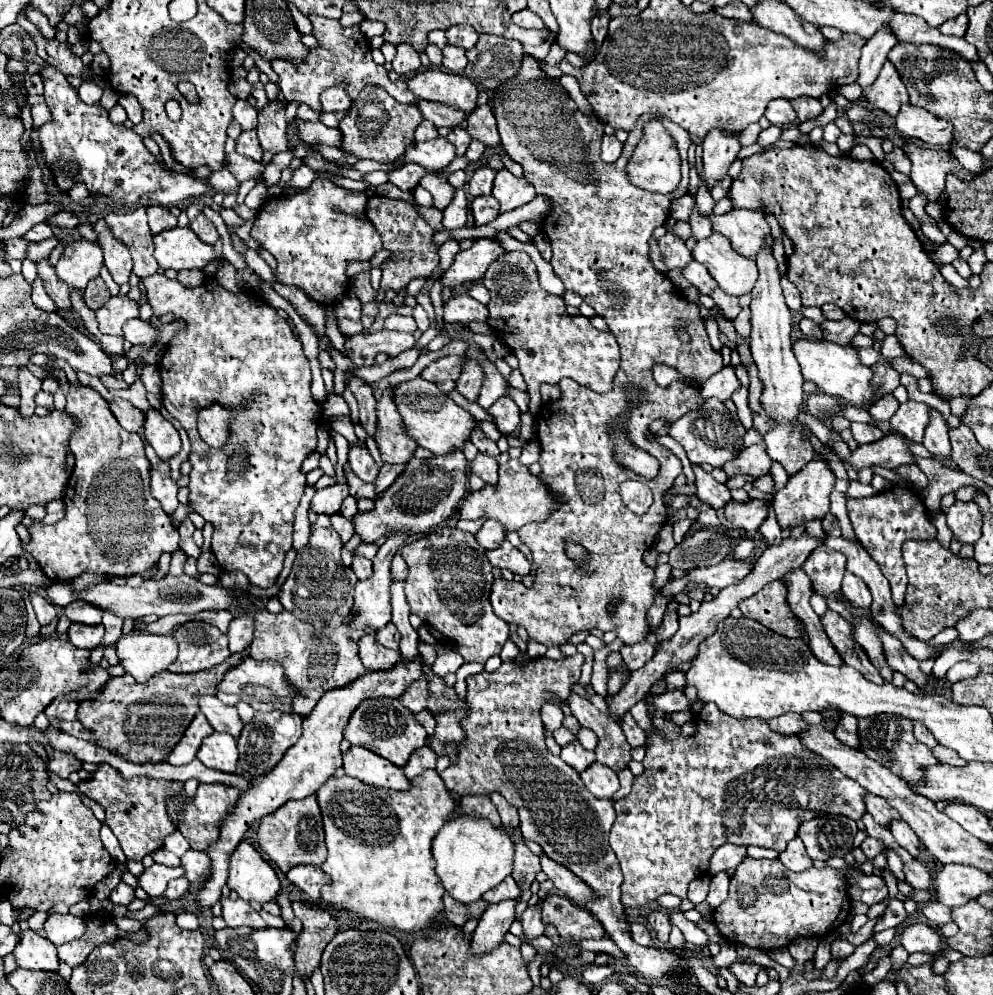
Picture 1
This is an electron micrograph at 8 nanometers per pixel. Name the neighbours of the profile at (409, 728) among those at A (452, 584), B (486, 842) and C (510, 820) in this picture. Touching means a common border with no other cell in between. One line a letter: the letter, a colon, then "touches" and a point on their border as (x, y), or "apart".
A: apart
B: apart
C: apart

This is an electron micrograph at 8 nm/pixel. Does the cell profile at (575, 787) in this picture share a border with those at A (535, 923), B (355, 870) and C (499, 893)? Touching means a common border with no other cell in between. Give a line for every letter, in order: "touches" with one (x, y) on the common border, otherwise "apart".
A: apart
B: touches (444, 783)
C: apart

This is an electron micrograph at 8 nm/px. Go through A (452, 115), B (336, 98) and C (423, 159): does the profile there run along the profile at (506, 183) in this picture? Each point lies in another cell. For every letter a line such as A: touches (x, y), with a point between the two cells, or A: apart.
A: apart
B: apart
C: apart

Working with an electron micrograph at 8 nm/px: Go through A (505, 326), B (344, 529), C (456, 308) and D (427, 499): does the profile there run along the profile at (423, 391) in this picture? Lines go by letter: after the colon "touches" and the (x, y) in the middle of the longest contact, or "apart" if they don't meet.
A: apart
B: apart
C: apart
D: touches (448, 452)

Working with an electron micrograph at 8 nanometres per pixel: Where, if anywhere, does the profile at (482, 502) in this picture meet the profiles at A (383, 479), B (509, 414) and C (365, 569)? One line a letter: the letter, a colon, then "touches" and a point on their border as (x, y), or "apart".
A: apart
B: apart
C: apart

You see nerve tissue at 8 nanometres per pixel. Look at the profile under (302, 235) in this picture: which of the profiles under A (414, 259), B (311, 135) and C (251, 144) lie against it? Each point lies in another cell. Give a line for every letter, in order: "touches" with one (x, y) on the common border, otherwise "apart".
A: touches (372, 224)
B: apart
C: apart

